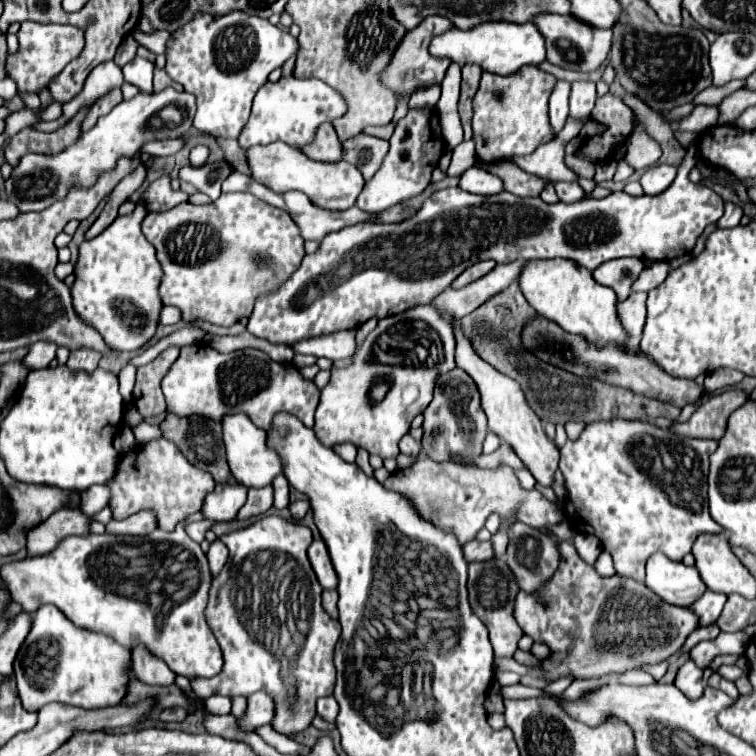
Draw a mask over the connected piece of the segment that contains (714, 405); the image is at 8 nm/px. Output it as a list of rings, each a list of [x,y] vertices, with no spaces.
[[[729,388],[721,394],[713,394],[701,402],[701,406],[693,412],[693,416],[687,422],[675,424],[673,430],[683,436],[719,440],[725,432],[729,414],[735,408],[743,406],[747,400],[749,400],[749,394],[737,388]]]

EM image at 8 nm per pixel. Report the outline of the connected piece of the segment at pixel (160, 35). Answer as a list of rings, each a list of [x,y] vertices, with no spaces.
[[[135,30],[133,36],[135,36],[135,40],[137,40],[141,46],[145,46],[147,50],[151,50],[151,52],[155,52],[155,54],[167,54],[167,42],[171,40],[171,34],[169,34],[169,32],[159,30],[159,32],[155,32],[155,34],[143,34],[143,32]]]

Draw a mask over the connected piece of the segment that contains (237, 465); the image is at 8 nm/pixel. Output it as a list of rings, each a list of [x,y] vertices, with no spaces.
[[[237,414],[237,416],[227,416],[223,420],[223,442],[227,448],[227,460],[229,460],[231,474],[235,476],[239,484],[247,488],[263,488],[263,486],[269,486],[275,480],[275,476],[283,472],[283,462],[279,454],[267,444],[267,432],[251,424],[247,416]]]

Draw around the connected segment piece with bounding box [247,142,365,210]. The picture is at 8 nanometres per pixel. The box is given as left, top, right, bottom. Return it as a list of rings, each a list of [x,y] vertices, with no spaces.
[[[273,142],[267,146],[253,146],[247,150],[249,168],[253,172],[253,178],[267,188],[275,192],[289,192],[289,190],[301,190],[305,192],[313,204],[329,210],[347,210],[355,204],[357,196],[361,194],[365,180],[361,172],[347,162],[337,164],[325,164],[315,162],[309,156],[305,156],[299,148],[293,148],[285,142]]]

